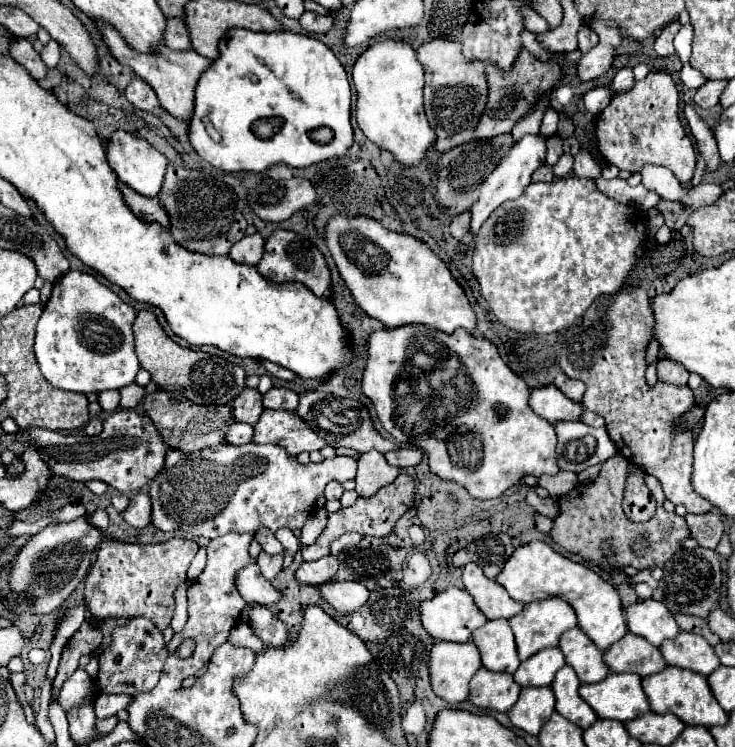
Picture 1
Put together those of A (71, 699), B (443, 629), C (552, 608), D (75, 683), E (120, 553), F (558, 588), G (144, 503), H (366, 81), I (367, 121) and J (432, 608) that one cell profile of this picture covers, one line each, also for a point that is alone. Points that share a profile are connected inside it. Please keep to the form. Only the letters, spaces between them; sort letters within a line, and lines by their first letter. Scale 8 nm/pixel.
A D
B J
C
E
F
G
H I

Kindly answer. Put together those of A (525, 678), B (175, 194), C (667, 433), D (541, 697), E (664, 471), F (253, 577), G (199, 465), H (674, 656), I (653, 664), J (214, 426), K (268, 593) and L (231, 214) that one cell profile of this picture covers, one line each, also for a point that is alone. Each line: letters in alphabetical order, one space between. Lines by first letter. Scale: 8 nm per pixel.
A
B L
C E
D
F K
G
H
I
J

